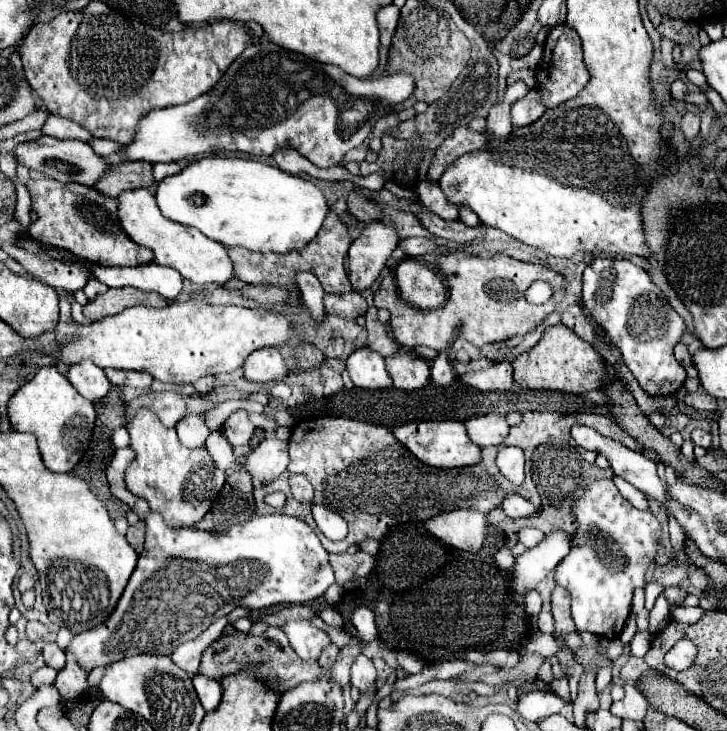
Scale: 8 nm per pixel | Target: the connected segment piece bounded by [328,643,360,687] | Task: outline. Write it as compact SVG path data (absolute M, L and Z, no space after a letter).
M352 643L346 649L340 649L336 662L332 665L332 669L328 669L330 679L336 685L344 687L346 683L350 683L350 665L356 659L356 655L360 655L360 645L358 643Z

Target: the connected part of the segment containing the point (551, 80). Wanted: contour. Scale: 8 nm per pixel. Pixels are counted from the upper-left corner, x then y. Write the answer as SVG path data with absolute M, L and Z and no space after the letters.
M566 23L552 27L544 43L544 57L536 67L536 83L538 83L536 89L540 91L542 105L546 109L554 109L556 105L576 97L586 87L588 81L590 81L590 73L582 61L582 43L578 33Z

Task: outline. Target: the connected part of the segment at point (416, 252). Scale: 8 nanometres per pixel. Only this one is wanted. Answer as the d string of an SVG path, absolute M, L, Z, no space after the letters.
M410 237L400 241L400 249L408 255L408 257L420 257L426 253L434 253L436 251L436 243L426 239L426 237Z

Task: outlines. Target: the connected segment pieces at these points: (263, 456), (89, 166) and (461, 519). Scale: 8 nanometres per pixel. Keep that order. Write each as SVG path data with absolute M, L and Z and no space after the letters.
M270 435L268 439L264 439L256 449L252 449L246 455L244 467L252 477L264 483L272 483L288 467L286 441L278 439L276 435Z
M42 135L36 141L28 141L16 147L16 157L22 165L26 165L28 169L36 169L40 173L44 173L46 177L52 177L60 183L80 183L86 187L94 187L96 181L100 181L104 177L104 173L110 169L110 165L94 153L94 149L88 143L82 141L62 141L62 139L54 139L54 137L46 137Z
M456 509L428 519L426 529L446 545L476 553L486 541L486 513L474 509Z

